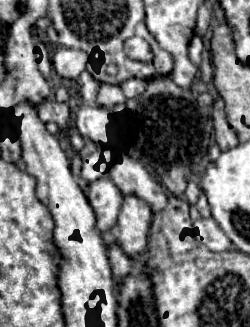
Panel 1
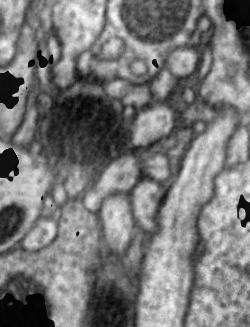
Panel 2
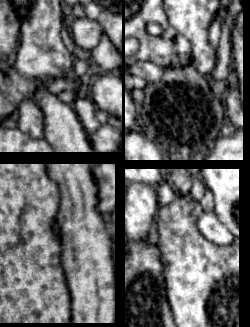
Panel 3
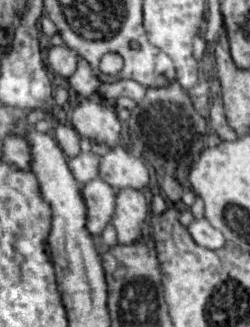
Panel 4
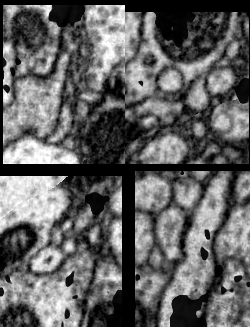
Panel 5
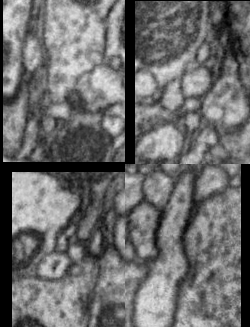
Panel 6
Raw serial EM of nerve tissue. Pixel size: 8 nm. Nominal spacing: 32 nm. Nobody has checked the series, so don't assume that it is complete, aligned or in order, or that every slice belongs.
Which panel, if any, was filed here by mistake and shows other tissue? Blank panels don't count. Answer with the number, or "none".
none

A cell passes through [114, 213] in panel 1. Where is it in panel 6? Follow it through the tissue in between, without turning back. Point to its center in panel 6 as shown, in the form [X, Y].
[143, 222]

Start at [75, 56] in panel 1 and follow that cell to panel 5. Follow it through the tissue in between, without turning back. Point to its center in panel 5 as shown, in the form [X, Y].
[219, 81]

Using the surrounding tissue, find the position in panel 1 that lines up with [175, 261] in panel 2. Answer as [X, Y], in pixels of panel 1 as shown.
[74, 261]

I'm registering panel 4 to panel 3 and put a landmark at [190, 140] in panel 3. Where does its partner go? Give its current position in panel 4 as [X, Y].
[176, 156]

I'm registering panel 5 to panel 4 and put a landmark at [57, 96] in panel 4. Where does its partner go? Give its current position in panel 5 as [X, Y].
[203, 129]

